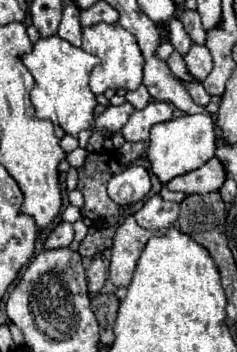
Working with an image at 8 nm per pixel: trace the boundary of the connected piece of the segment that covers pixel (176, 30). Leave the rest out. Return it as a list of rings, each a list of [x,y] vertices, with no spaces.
[[[172,18],[172,20],[170,20],[170,42],[172,42],[174,50],[176,50],[176,52],[180,52],[182,56],[184,56],[184,54],[190,50],[190,46],[192,46],[190,36],[188,36],[188,34],[186,34],[186,30],[182,28],[180,20],[176,20],[176,18]]]

